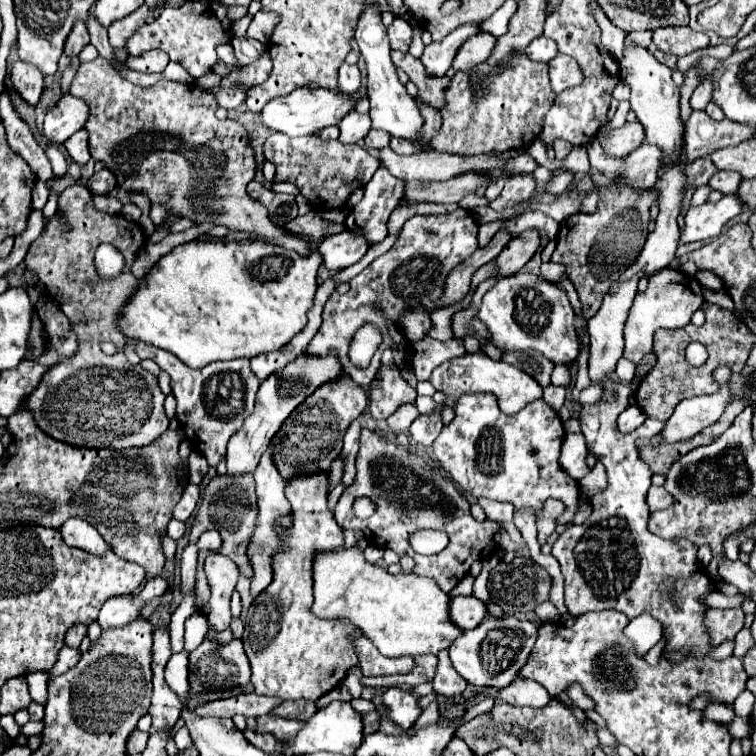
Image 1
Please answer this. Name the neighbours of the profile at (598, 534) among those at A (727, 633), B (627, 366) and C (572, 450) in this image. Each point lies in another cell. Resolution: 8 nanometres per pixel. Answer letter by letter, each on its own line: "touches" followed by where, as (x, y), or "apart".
A: touches (708, 633)
B: touches (620, 381)
C: touches (585, 442)

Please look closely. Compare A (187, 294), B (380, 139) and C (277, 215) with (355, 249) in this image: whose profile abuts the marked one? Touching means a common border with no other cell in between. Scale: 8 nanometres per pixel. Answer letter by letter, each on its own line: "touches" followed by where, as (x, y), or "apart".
A: touches (321, 254)
B: apart
C: apart

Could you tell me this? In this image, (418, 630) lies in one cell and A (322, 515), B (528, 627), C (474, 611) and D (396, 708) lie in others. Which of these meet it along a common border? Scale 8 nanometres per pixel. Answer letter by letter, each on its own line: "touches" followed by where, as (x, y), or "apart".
A: touches (313, 597)
B: touches (453, 641)
C: touches (449, 617)
D: apart

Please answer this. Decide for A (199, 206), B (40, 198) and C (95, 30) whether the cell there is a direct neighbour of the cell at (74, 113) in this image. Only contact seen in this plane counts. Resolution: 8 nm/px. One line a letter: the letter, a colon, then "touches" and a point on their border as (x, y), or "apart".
A: touches (84, 103)
B: apart
C: apart

